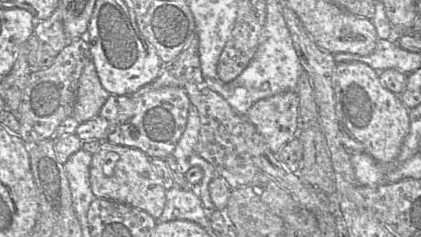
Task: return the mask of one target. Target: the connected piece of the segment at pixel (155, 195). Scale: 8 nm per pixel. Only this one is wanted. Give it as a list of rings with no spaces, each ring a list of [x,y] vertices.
[[[103,141],[99,150],[95,154],[92,154],[89,180],[92,192],[96,198],[108,199],[136,207],[147,212],[157,221],[163,213],[166,204],[167,190],[163,186],[159,176],[156,174],[150,158],[137,148],[116,145],[109,141]]]

